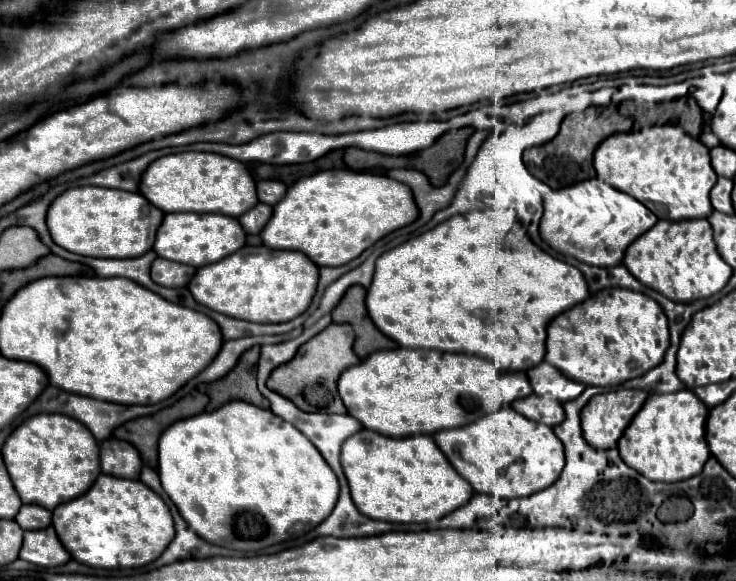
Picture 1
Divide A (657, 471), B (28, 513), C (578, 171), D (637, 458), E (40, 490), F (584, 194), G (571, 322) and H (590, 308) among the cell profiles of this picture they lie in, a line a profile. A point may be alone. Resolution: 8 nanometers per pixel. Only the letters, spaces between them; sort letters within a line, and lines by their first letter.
A D
B
C
E
F
G H

